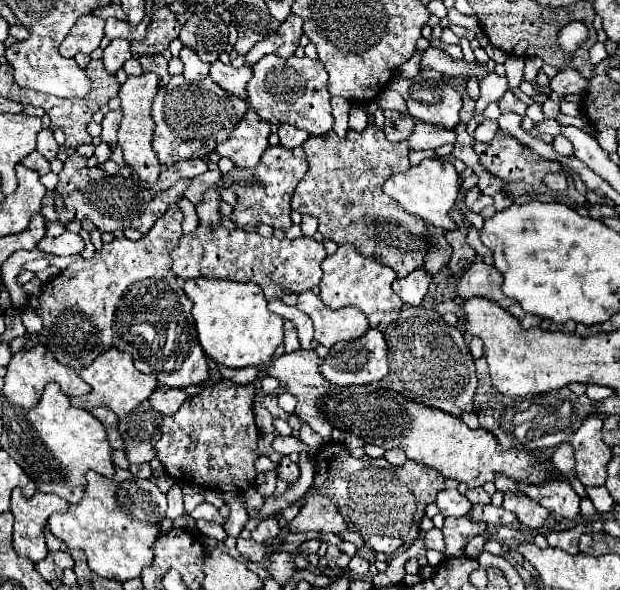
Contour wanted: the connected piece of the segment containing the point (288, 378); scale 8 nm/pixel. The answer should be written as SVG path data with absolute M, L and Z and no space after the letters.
M294 351L294 353L284 353L284 355L276 357L276 359L268 365L266 375L278 379L278 381L286 387L286 391L298 399L298 405L296 405L296 411L294 411L294 413L296 413L302 421L306 421L316 433L322 435L322 439L324 439L322 445L328 445L328 443L332 441L332 439L330 439L332 425L326 421L324 413L316 407L316 399L318 399L320 395L332 393L332 391L338 389L338 387L334 387L334 385L330 385L328 381L322 379L322 375L320 375L320 371L318 371L320 361L322 361L322 359L320 359L314 351Z

